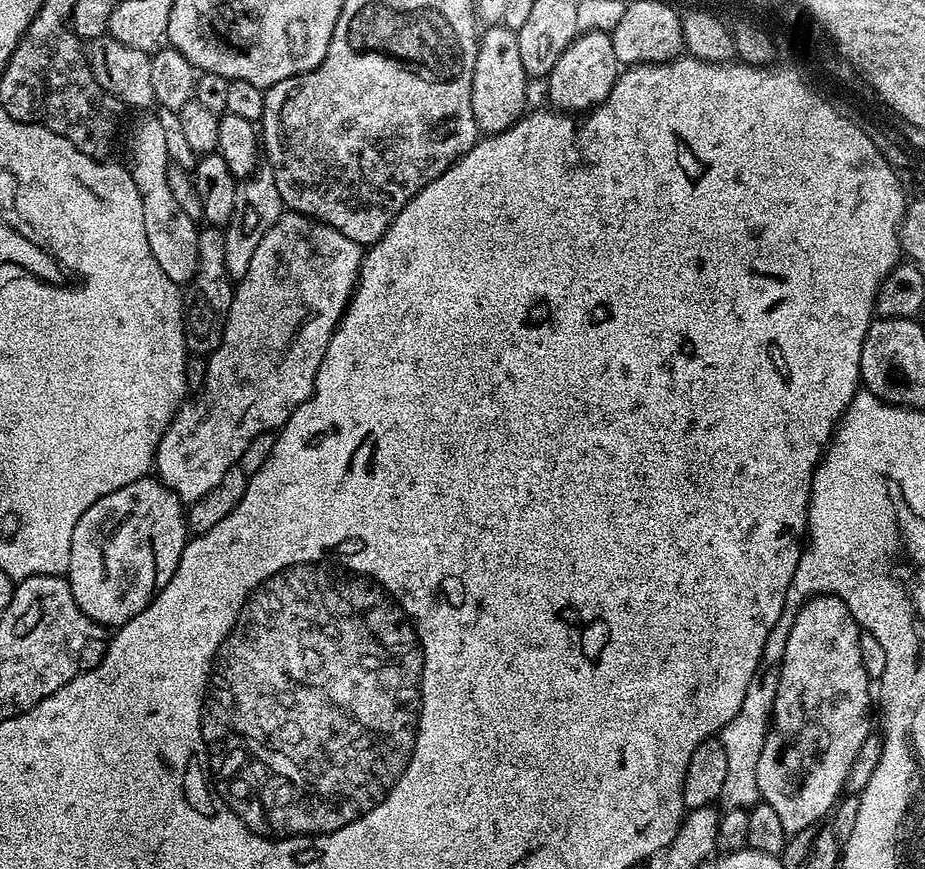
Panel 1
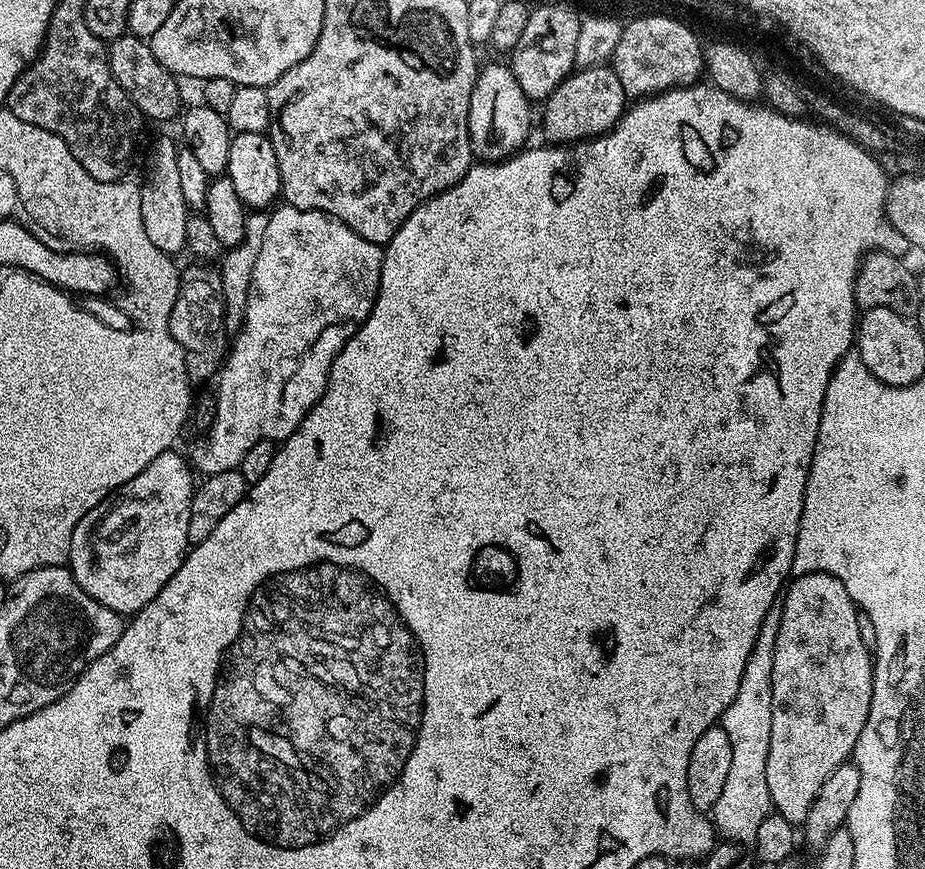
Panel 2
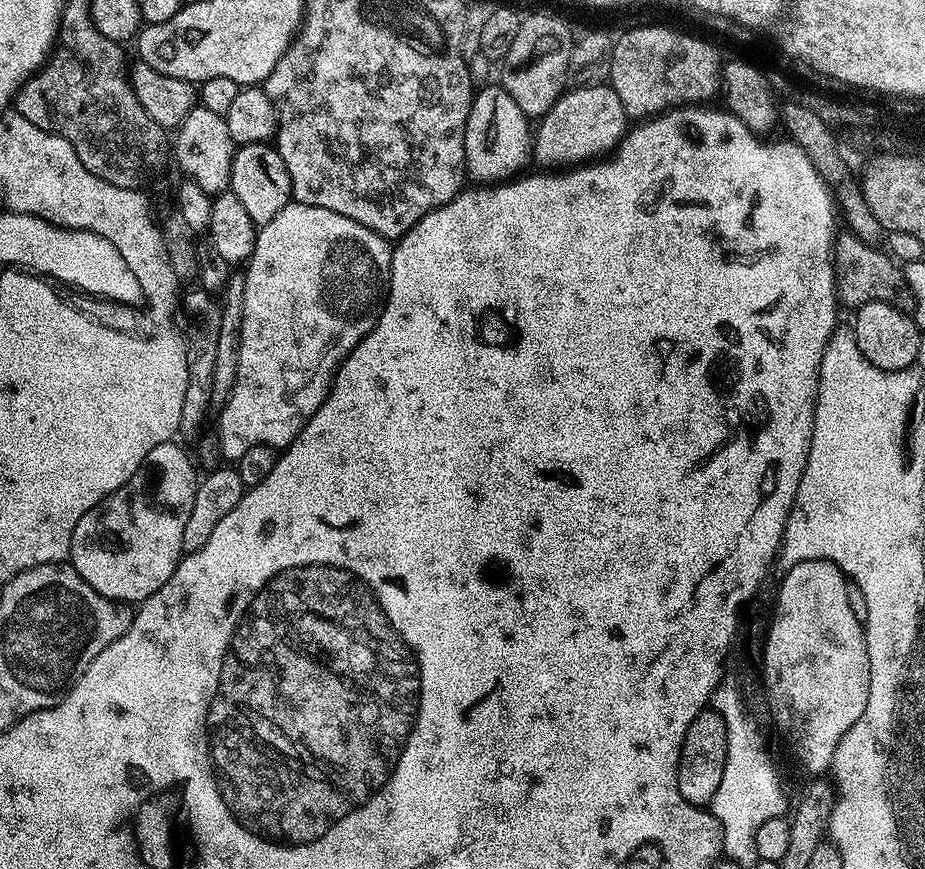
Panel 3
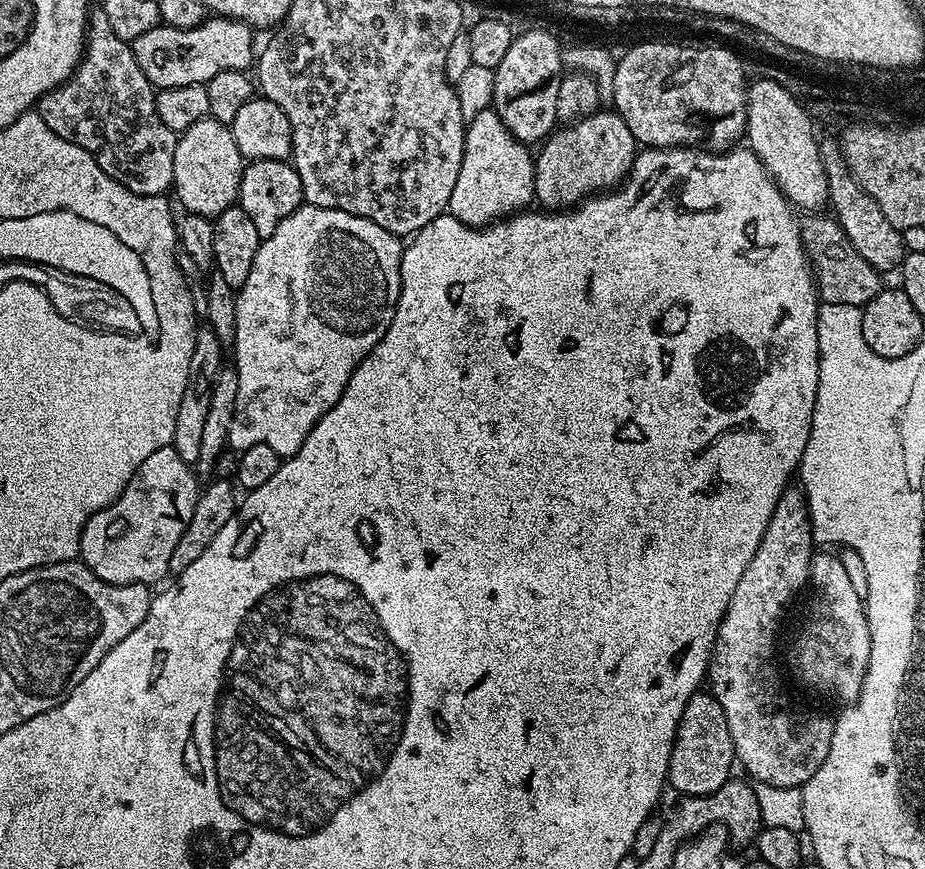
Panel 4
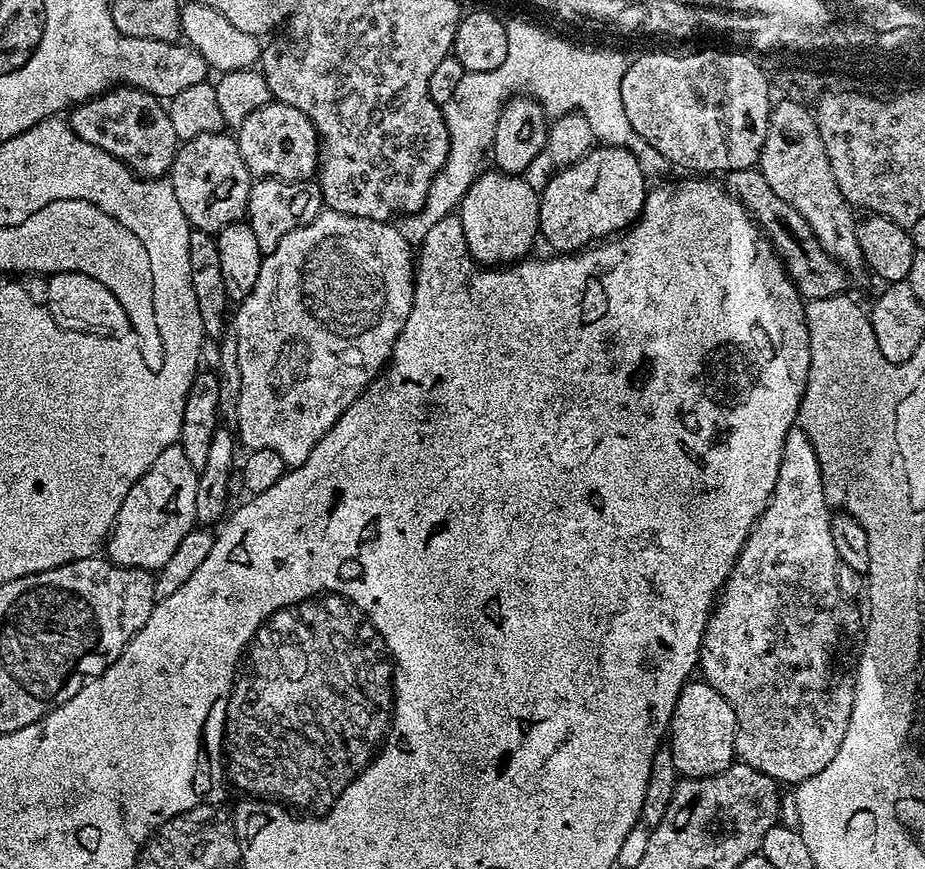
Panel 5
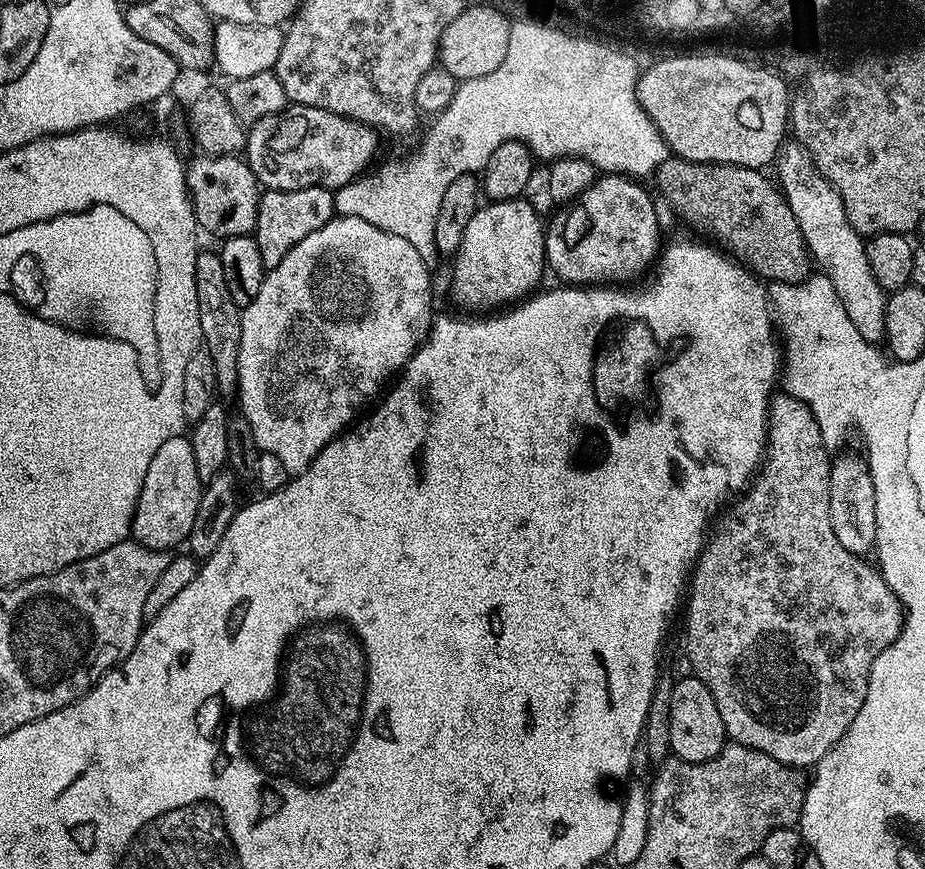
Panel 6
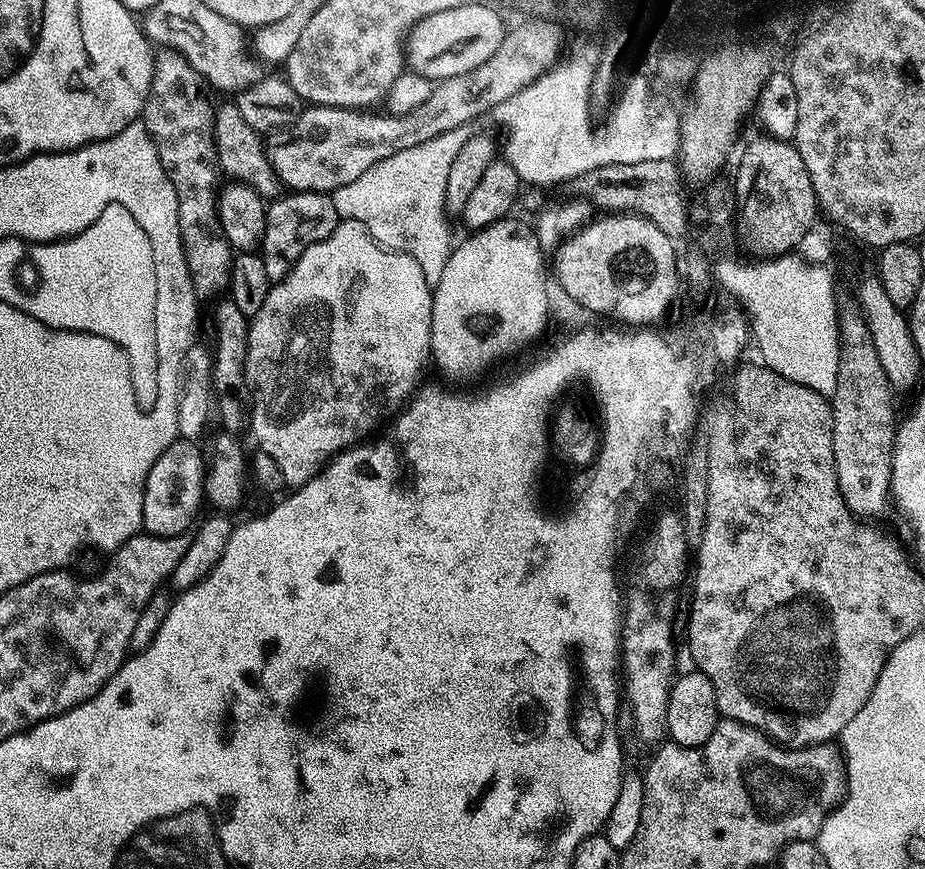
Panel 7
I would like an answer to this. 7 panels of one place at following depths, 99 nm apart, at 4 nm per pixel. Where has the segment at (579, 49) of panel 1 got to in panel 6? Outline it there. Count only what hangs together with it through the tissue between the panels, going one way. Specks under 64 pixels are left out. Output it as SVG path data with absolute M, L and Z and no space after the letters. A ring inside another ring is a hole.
M604 174L546 224L544 258L557 281L568 286L612 286L651 269L662 251L660 216L639 179Z

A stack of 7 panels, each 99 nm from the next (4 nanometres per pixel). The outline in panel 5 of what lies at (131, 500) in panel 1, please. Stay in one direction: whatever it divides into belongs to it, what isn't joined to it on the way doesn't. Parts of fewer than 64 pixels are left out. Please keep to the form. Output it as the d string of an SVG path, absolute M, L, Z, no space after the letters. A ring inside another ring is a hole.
M179 442L166 446L166 450L154 458L154 466L130 486L130 494L126 494L126 502L122 502L122 510L118 510L118 518L106 541L107 559L127 568L158 570L166 566L182 538L186 538L196 524L194 498L198 498L198 474L194 466L190 466L186 454L182 454Z

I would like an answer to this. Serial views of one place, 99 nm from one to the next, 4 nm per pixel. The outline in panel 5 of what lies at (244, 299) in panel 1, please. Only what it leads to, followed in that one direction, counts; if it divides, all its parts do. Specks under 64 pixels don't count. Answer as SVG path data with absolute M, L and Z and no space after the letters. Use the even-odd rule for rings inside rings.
M325 210L306 226L298 230L290 230L274 250L267 253L262 262L262 270L258 270L258 282L254 282L254 290L245 300L239 301L236 312L236 329L234 335L238 342L238 370L242 370L242 390L238 398L238 418L235 429L238 440L245 449L265 448L274 450L289 468L299 468L310 458L310 450L318 446L318 442L342 418L342 414L358 397L364 393L368 384L385 371L392 347L396 345L398 334L402 334L402 326L406 326L406 318L410 318L410 310L416 293L416 264L414 263L414 248L407 236L395 223L383 220L367 220L357 216L347 216L341 212Z

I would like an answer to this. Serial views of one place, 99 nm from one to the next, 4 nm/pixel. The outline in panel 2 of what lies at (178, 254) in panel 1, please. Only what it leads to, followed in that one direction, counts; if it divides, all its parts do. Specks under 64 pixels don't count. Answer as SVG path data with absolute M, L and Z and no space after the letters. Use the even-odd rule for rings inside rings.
M160 140L153 146L152 153L148 156L148 173L139 189L142 226L150 237L150 242L154 242L158 250L169 254L181 251L186 242L186 222L190 210L186 206L186 198L182 198L182 178L178 174L178 144L172 140Z

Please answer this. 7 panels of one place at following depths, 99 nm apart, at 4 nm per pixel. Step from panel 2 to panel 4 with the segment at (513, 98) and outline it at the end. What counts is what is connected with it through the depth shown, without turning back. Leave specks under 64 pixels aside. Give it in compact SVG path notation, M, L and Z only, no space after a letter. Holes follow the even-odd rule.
M491 107L482 110L467 123L462 170L458 170L458 182L454 182L448 212L469 228L495 224L497 220L527 209L531 205L528 203L533 203L535 173L536 165L529 145L516 140Z

